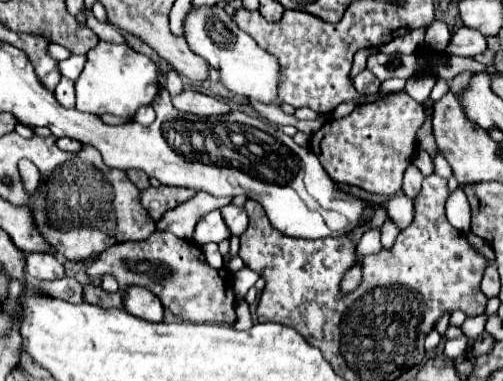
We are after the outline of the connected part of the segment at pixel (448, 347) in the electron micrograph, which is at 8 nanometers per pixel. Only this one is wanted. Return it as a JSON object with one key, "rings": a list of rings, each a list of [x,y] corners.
{"rings":[[[464,335],[458,337],[458,339],[454,339],[454,341],[446,341],[444,343],[444,353],[448,353],[450,359],[456,359],[458,355],[466,353],[466,349],[468,349],[468,339]]]}

